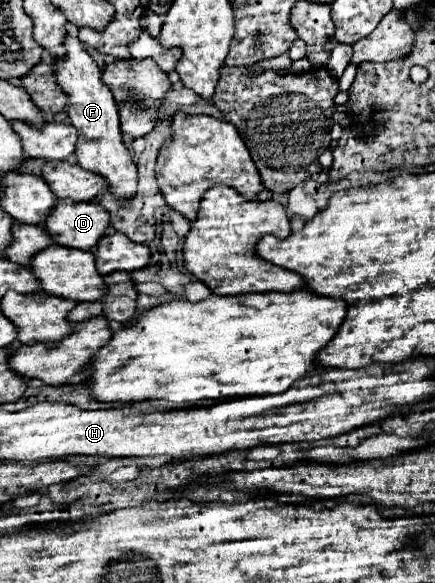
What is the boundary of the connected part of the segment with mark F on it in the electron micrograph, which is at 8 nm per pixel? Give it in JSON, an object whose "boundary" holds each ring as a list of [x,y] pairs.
{"boundary":[[[66,35],[64,39],[66,55],[54,61],[54,73],[56,73],[56,83],[62,87],[64,93],[68,93],[68,117],[72,125],[80,133],[80,143],[76,145],[76,159],[82,169],[94,171],[110,183],[110,191],[116,195],[116,199],[128,199],[136,195],[136,165],[132,155],[128,153],[124,141],[122,141],[122,131],[120,131],[120,121],[118,121],[118,107],[114,103],[112,91],[102,83],[102,71],[96,65],[96,61],[88,55],[88,51],[82,47],[78,37]]]}

